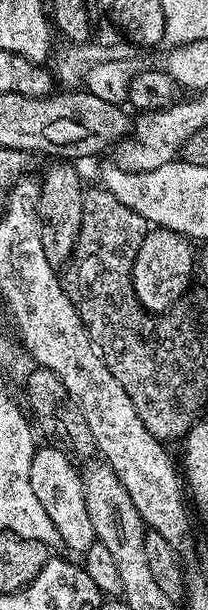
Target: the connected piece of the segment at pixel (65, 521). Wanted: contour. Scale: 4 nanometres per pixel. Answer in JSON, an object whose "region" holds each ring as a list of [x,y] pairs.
{"region":[[[39,445],[32,456],[32,472],[30,483],[32,492],[36,492],[36,500],[40,500],[44,512],[48,512],[48,520],[58,533],[58,542],[70,550],[85,552],[95,542],[92,516],[88,516],[88,504],[82,487],[82,475],[79,467],[74,467],[71,455],[57,445]]]}

